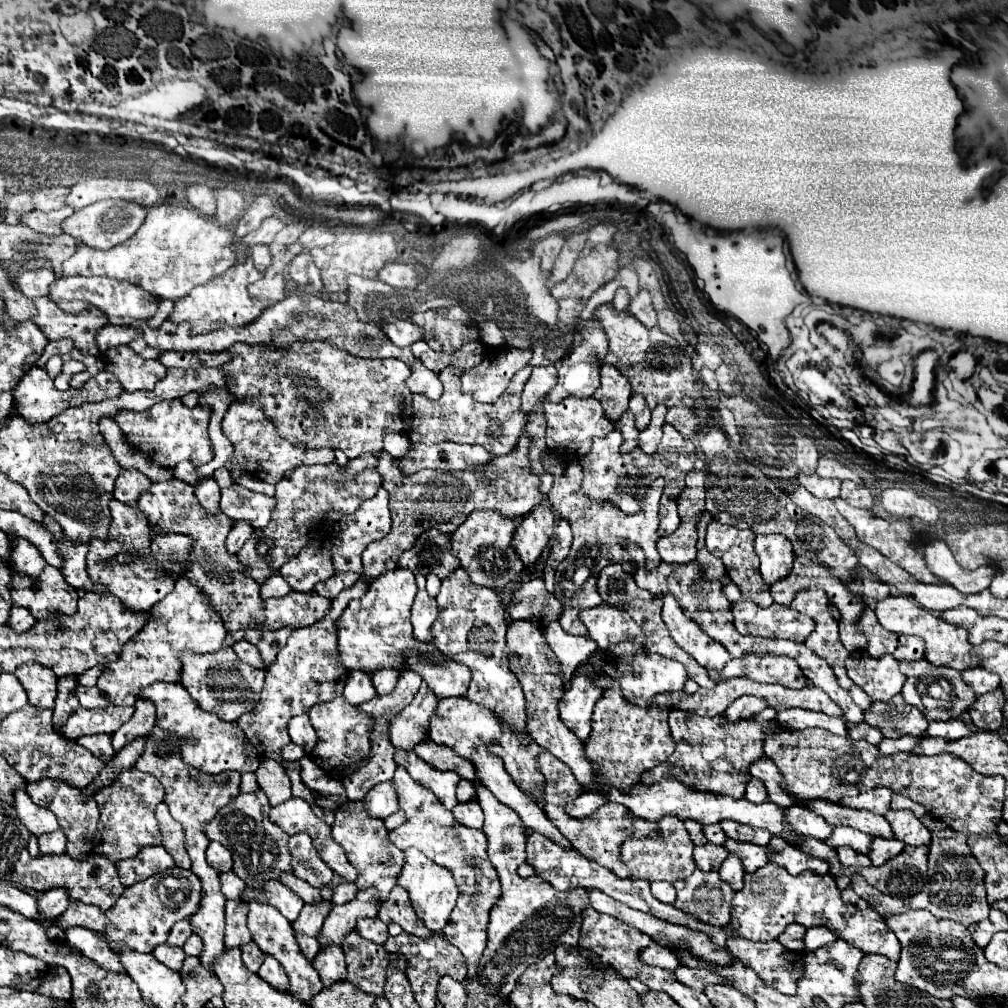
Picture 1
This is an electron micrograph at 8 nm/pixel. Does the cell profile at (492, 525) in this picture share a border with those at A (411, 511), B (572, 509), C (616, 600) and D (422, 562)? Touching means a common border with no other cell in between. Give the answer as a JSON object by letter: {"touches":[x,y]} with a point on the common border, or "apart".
{"A":{"touches":[484,509]},"B":"apart","C":"apart","D":{"touches":[452,552]}}

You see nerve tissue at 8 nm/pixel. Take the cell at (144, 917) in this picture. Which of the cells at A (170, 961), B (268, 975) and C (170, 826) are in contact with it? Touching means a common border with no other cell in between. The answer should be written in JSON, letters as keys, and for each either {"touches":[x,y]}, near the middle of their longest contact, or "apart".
{"A":{"touches":[157,945]},"B":"apart","C":{"touches":[182,868]}}

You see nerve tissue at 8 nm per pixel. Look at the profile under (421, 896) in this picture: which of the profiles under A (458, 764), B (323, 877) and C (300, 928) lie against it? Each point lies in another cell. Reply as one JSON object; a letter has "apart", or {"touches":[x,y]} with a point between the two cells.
{"A":"apart","B":"apart","C":"apart"}

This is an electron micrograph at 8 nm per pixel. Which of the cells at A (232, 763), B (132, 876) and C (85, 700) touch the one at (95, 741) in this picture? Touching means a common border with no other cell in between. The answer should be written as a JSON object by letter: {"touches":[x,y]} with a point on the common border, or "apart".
{"A":"apart","B":"apart","C":"apart"}

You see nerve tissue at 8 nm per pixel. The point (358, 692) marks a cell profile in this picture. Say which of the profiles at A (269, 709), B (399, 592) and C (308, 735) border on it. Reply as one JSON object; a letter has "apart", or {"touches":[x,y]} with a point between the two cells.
{"A":{"touches":[345,683]},"B":{"touches":[360,670]},"C":"apart"}

